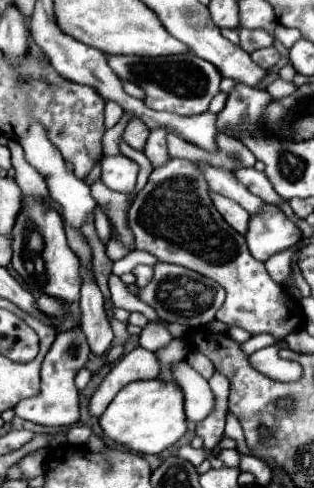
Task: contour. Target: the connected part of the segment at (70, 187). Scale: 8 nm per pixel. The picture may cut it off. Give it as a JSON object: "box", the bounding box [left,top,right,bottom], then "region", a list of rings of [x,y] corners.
{"box":[20,122,96,228],"region":[[[34,122],[26,134],[26,138],[20,140],[24,152],[26,152],[26,160],[46,178],[46,184],[48,184],[48,190],[50,190],[50,196],[64,208],[64,218],[74,226],[74,228],[82,228],[82,222],[86,218],[88,212],[94,210],[96,202],[94,198],[90,196],[90,188],[78,180],[72,172],[66,170],[66,162],[62,158],[62,154],[56,150],[56,146],[52,146],[52,142],[48,142],[48,136],[42,128],[42,124]]]}

